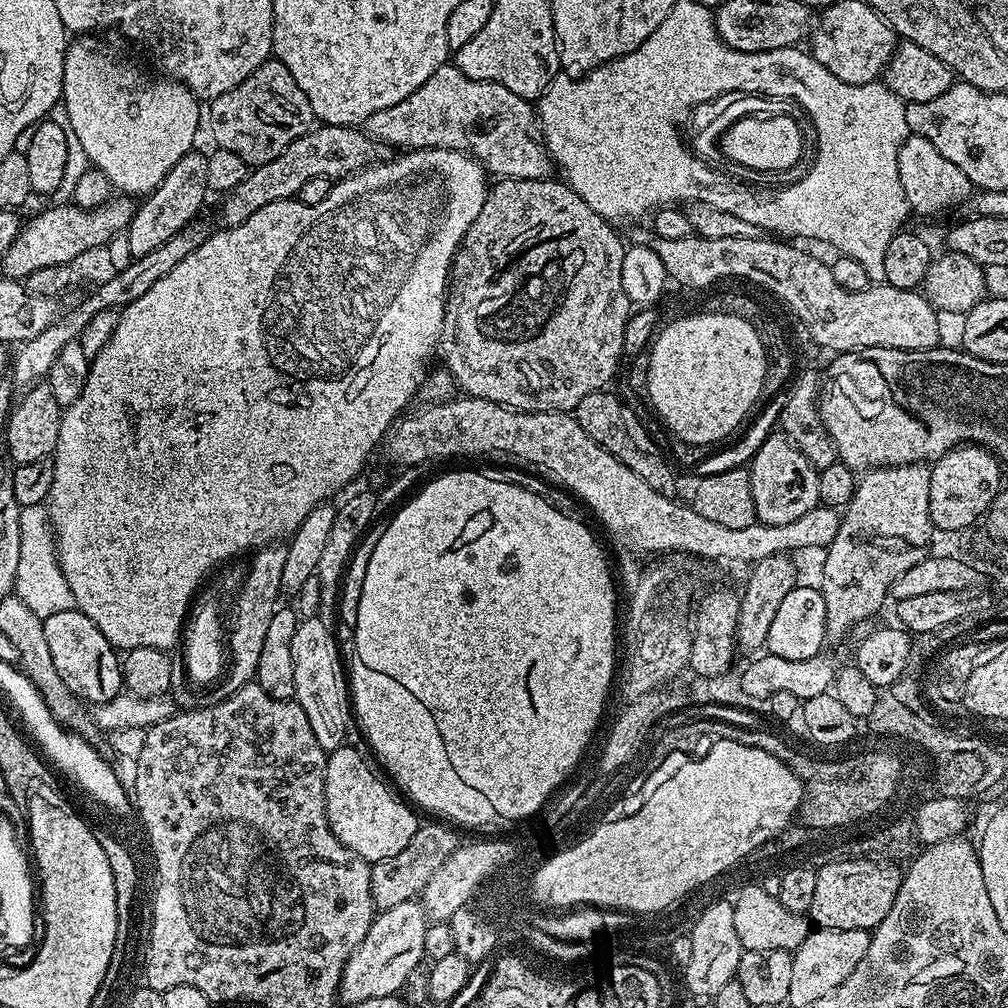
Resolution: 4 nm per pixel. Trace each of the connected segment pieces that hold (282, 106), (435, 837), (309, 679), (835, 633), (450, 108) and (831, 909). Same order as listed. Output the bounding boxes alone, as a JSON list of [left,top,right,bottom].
[[206,58,313,166],[372,822,460,910],[294,619,354,753],[822,463,934,641],[362,62,554,180],[807,858,902,930]]

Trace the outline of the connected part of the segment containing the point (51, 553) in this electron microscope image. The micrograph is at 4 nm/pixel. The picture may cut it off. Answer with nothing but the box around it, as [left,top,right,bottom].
[14,506,73,617]

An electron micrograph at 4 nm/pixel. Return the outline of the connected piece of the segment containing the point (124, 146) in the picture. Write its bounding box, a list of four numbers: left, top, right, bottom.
[62,34,202,198]

